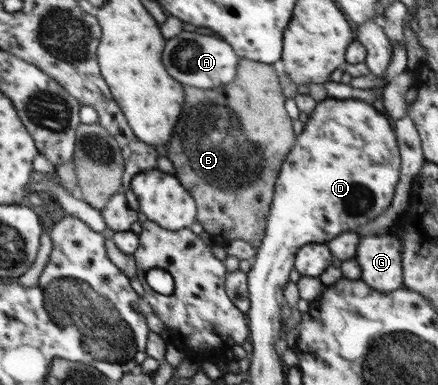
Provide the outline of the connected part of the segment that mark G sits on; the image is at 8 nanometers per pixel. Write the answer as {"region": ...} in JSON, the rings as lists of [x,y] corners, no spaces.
{"region":[[[391,229],[361,236],[355,259],[361,267],[361,280],[382,293],[403,286],[402,240]]]}

